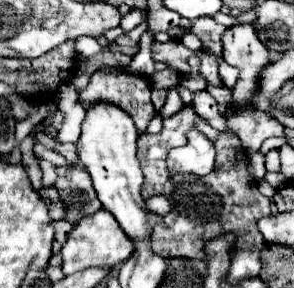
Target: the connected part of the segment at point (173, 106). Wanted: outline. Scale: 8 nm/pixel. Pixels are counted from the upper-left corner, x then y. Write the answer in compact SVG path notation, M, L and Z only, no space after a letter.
M170 89L170 93L168 93L168 103L164 104L164 107L160 110L160 114L163 119L168 118L178 111L182 111L186 105L184 105L184 101L180 99L180 95L174 91L174 89Z

